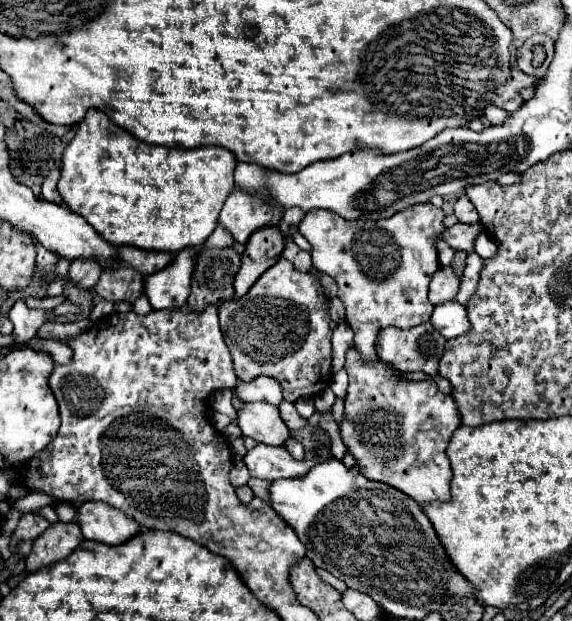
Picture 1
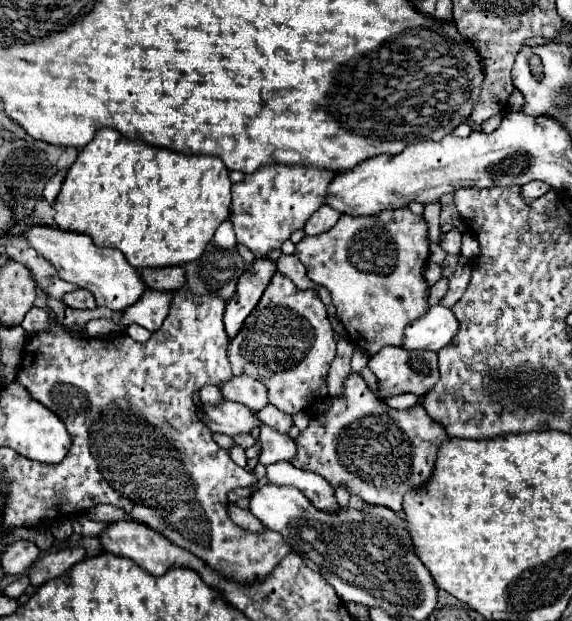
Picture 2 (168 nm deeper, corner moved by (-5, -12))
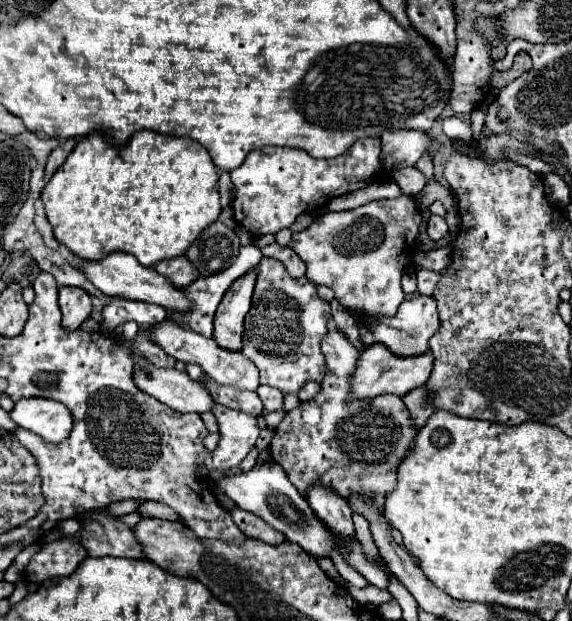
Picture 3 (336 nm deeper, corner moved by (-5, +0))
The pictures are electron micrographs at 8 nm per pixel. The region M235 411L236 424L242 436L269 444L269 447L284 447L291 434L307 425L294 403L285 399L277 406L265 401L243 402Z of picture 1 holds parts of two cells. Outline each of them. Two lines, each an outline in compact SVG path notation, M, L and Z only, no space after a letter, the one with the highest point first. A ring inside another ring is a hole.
M284 399L277 405L277 409L279 409L281 420L284 421L286 428L290 430L291 434L307 425L306 419L299 415L294 403Z
M265 401L243 402L235 411L236 424L243 437L253 438L257 443L269 444L269 447L284 447L292 436L274 404Z

